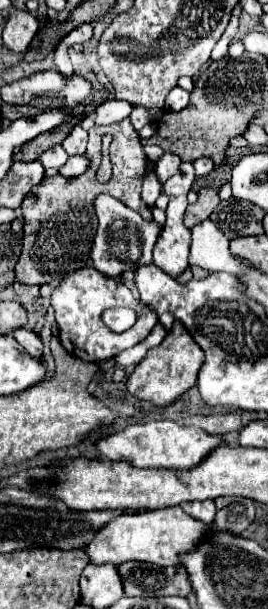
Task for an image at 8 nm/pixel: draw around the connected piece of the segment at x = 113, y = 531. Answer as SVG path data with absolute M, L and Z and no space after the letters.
M179 505L177 507L167 507L167 509L157 509L157 511L143 511L143 513L123 513L117 519L109 521L89 545L83 547L87 553L89 561L93 565L121 565L125 561L147 561L153 565L179 565L177 555L181 551L191 551L199 541L201 535L205 533L209 525L189 517Z

